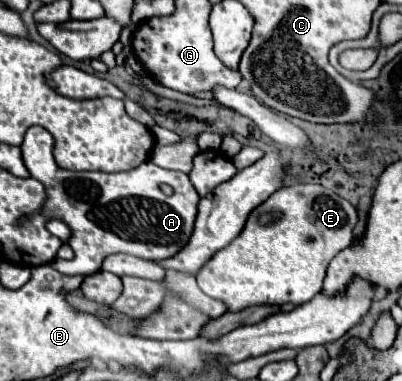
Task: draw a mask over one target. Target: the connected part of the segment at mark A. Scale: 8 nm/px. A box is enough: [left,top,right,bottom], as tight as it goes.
[20,127,237,275]

